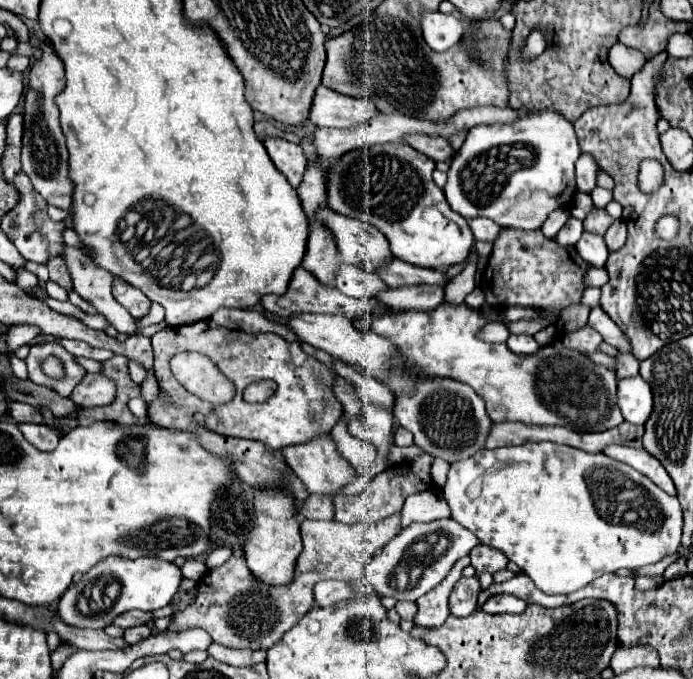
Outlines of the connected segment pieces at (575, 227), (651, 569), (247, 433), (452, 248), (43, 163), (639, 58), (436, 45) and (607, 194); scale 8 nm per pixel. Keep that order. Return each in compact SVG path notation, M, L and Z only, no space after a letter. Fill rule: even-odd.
M571 216L571 218L567 220L567 224L559 230L559 234L557 234L555 240L559 240L561 246L569 246L569 244L577 244L577 240L581 238L581 234L583 234L583 224L581 224L581 220Z
M667 556L667 558L663 558L659 564L653 564L653 566L647 566L647 568L639 568L639 570L635 570L633 576L661 576L663 570L665 570L671 562L675 562L675 560L677 560L677 556Z
M211 320L195 322L189 326L169 328L151 338L155 354L155 376L159 380L161 394L149 408L149 418L169 430L195 430L191 420L195 412L205 416L205 426L223 436L249 438L267 444L271 450L281 450L295 444L305 444L323 434L331 434L333 426L343 416L343 404L333 394L335 374L313 356L305 354L299 342L287 342L277 334L249 334L243 330L227 330ZM195 350L209 356L219 370L235 384L237 394L227 404L209 404L189 394L171 374L169 360L177 352ZM275 380L275 394L263 404L247 404L243 390L251 382Z
M401 142L367 148L365 162L363 162L363 150L347 152L339 160L339 164L329 168L329 184L327 184L329 206L343 216L357 218L379 228L385 234L385 238L391 242L391 252L399 260L431 270L449 268L453 264L467 260L473 248L473 232L467 220L461 218L457 212L453 212L451 206L447 204L443 190L431 178L433 170L435 170L435 162L431 158L419 154L409 144L401 144Z
M45 44L43 60L35 62L29 72L29 90L25 96L25 132L23 132L23 150L21 166L31 178L33 188L51 204L63 210L69 210L73 196L73 182L69 178L69 152L65 146L65 136L59 124L59 110L55 96L65 88L65 68L57 54Z
M615 44L611 50L609 50L609 64L613 66L613 70L623 76L625 80L631 80L633 74L637 74L643 64L645 64L645 56L639 52L639 50L633 50L633 48L627 48L623 44Z
M431 12L423 16L421 22L423 28L423 38L425 42L435 50L435 52L445 52L453 44L457 44L463 36L465 22L451 16L451 14L441 14L441 12Z
M595 188L595 190L591 192L591 198L593 198L593 204L595 204L597 208L605 208L605 204L613 198L613 192L607 190L607 188Z

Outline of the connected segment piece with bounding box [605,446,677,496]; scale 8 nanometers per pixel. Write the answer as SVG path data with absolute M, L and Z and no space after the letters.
M609 446L605 450L607 456L629 464L631 468L643 472L647 478L653 480L653 484L657 484L661 490L665 490L667 494L675 496L675 484L671 480L671 476L667 474L667 470L661 466L661 462L657 458L653 458L649 452L645 450L637 450L637 448L629 448L629 446Z

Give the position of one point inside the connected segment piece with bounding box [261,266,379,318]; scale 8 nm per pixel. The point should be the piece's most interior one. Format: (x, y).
(306, 295)

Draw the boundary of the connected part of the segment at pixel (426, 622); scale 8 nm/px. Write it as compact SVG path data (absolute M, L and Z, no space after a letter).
M470 557L459 558L455 566L451 568L451 572L447 574L447 578L443 580L443 584L437 584L431 592L427 592L425 596L421 596L415 604L417 604L417 616L415 616L415 626L425 626L425 628L435 628L439 624L443 624L449 616L449 594L455 586L455 582L461 578L461 570L470 564Z

